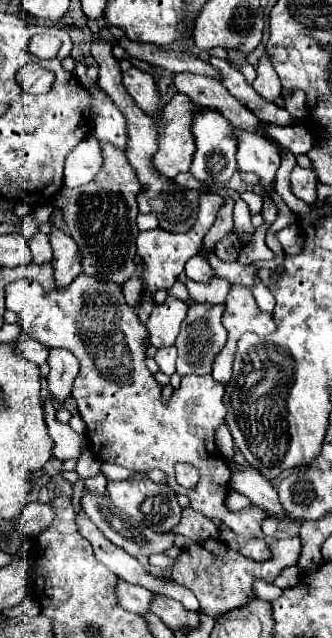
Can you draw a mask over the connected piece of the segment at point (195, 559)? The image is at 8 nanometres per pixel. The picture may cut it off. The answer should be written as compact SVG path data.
M301 537L273 539L269 549L271 549L271 559L267 559L263 563L261 561L255 563L253 559L247 559L245 555L239 555L235 549L227 547L221 539L205 539L205 541L189 543L187 547L183 547L179 557L175 559L175 567L153 569L149 565L147 571L151 571L151 575L155 575L157 579L171 581L175 585L191 589L195 593L195 597L199 599L201 611L205 615L219 617L219 615L223 615L235 607L243 607L249 599L255 599L253 583L257 579L273 583L285 567L297 565L299 557L301 557L303 541L301 541Z

